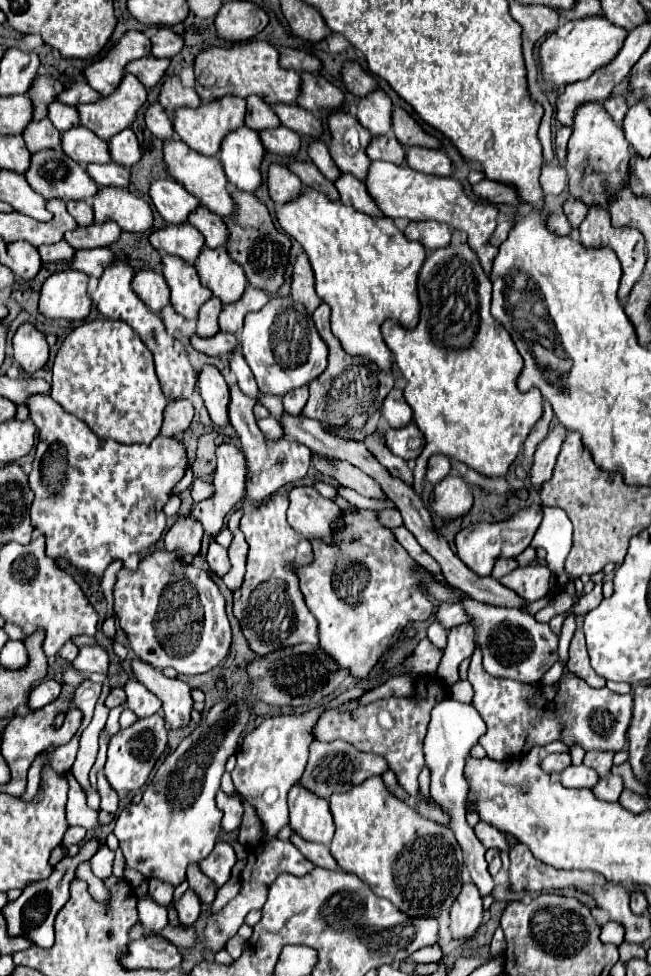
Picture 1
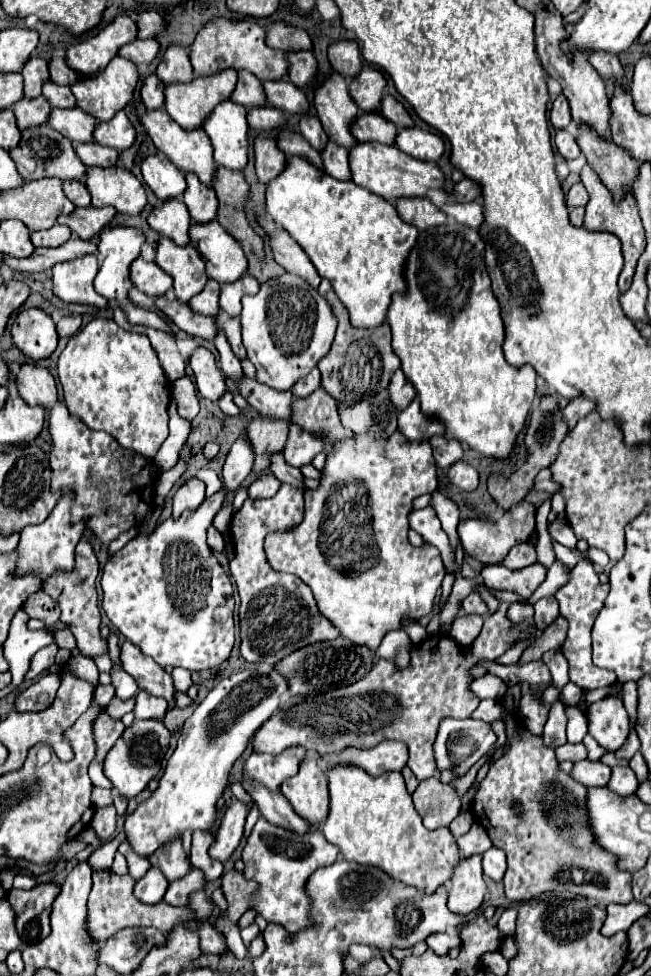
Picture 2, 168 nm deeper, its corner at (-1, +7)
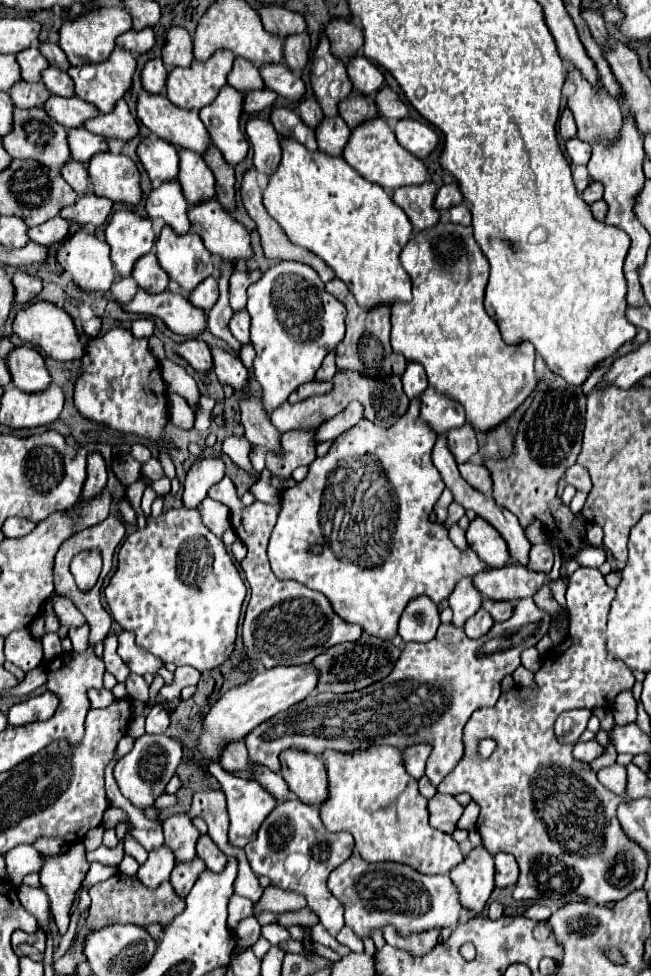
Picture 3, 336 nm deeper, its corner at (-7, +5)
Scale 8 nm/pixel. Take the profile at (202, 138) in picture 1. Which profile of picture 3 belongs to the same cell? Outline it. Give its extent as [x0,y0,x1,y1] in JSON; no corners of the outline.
[167,51,235,109]

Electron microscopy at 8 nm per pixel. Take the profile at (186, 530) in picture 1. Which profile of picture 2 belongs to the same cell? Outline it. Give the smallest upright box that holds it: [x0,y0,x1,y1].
[173,477,205,519]

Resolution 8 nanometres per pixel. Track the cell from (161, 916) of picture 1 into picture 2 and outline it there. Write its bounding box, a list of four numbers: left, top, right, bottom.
[135,867,169,903]

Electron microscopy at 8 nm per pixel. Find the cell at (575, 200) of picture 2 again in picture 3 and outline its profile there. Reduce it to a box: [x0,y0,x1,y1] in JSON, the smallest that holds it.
[581,181,603,205]

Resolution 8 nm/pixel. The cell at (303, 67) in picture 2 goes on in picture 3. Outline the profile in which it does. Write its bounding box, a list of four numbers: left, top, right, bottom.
[283,35,309,73]

